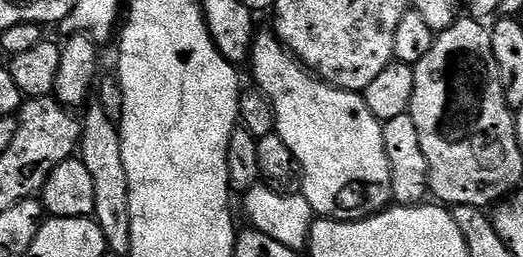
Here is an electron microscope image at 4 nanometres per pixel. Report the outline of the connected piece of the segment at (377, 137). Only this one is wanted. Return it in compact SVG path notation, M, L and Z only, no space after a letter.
M258 34L252 46L251 64L256 90L268 97L275 109L277 130L283 137L287 149L295 153L301 167L300 190L311 205L314 216L323 219L336 219L339 223L354 223L384 211L393 203L391 193L391 169L387 165L387 153L383 149L383 126L367 109L364 94L344 91L333 87L323 79L318 79L304 63L288 50L276 34Z

